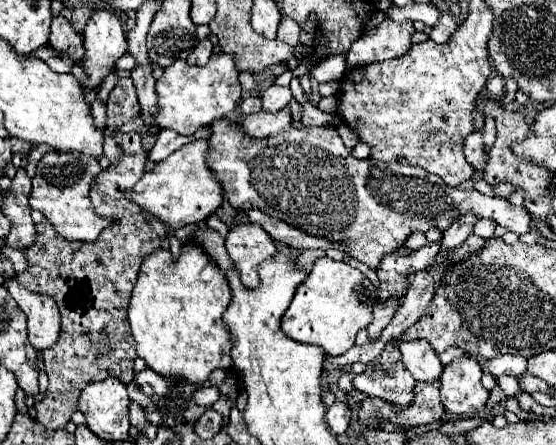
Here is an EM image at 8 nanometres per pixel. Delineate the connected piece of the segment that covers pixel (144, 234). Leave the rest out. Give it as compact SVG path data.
M116 131L112 135L112 139L122 147L124 155L118 159L118 163L110 165L108 169L104 169L96 181L90 187L90 199L94 205L94 211L98 213L98 217L108 217L113 220L110 227L106 227L106 231L100 233L100 237L96 241L64 241L64 237L60 237L50 221L40 221L36 225L36 243L32 247L26 249L28 255L28 269L24 273L18 273L16 279L22 287L36 291L40 295L48 295L56 301L60 315L62 315L62 329L60 329L60 337L58 341L42 351L42 359L46 365L46 375L50 379L48 391L46 391L46 399L38 401L34 405L36 409L36 421L42 423L48 429L64 429L66 423L70 421L70 415L74 411L78 411L78 397L80 391L84 389L84 385L88 383L96 383L96 381L104 381L108 375L120 379L122 383L130 383L134 379L134 359L136 359L136 343L134 337L130 333L130 325L128 325L128 303L130 303L130 293L132 287L136 283L140 265L144 261L144 257L152 251L156 251L160 247L160 237L158 233L150 227L150 223L146 223L142 210L138 205L132 203L124 193L130 191L136 181L144 175L144 167L146 167L146 159L148 153L142 149L140 143L140 135L138 133L122 133Z

